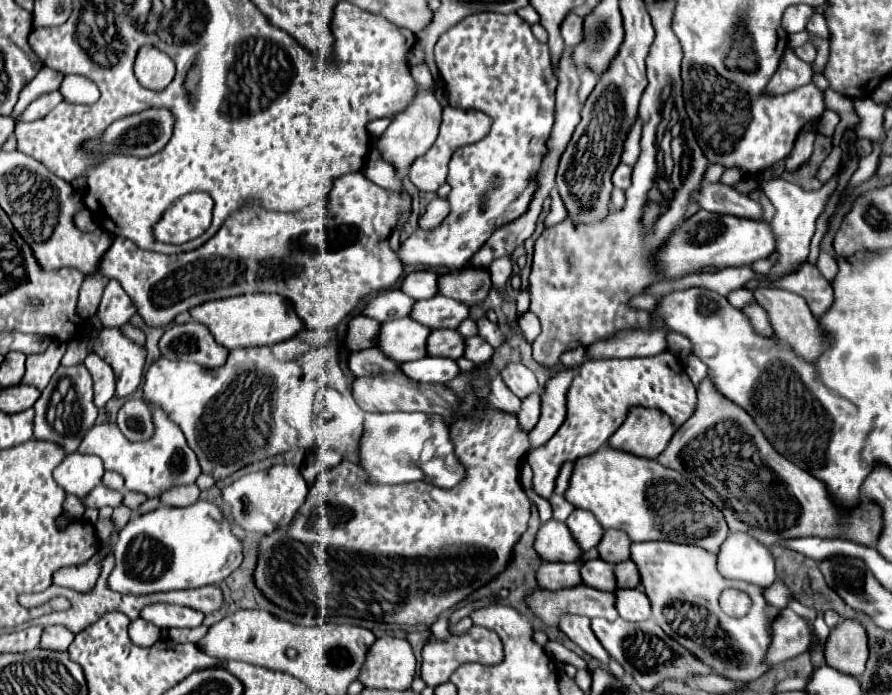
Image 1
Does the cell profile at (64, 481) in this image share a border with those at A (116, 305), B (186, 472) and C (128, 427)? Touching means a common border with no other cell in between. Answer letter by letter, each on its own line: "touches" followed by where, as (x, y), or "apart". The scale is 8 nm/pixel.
A: apart
B: touches (93, 455)
C: apart

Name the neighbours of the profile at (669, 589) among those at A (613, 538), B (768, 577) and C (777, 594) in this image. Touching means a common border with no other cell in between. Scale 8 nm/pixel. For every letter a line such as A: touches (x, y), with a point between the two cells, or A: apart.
A: touches (629, 550)
B: touches (735, 579)
C: touches (765, 598)

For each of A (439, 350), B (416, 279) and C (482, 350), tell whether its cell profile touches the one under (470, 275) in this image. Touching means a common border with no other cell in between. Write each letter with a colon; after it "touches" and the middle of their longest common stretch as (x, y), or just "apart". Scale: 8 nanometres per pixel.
A: apart
B: touches (437, 283)
C: apart

